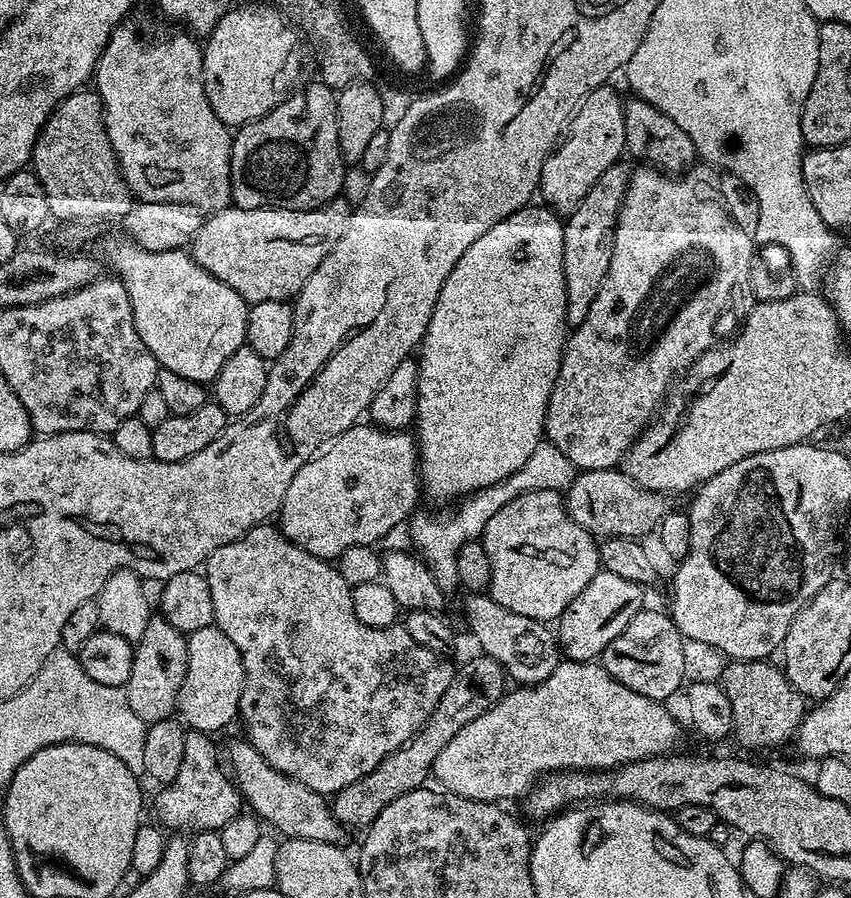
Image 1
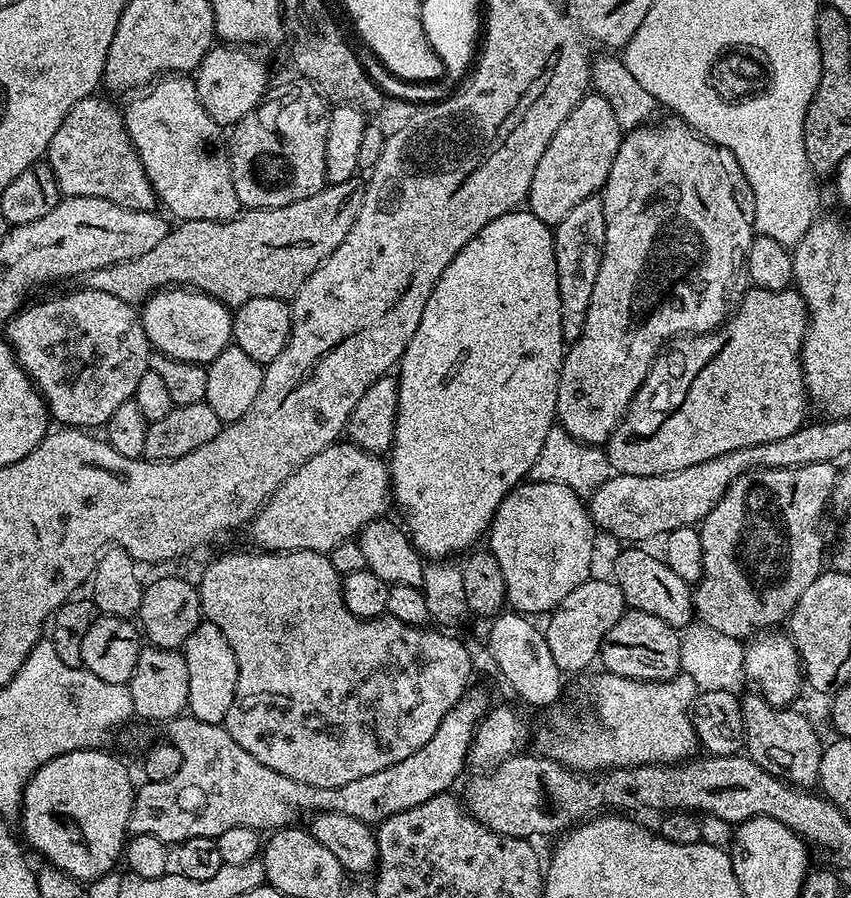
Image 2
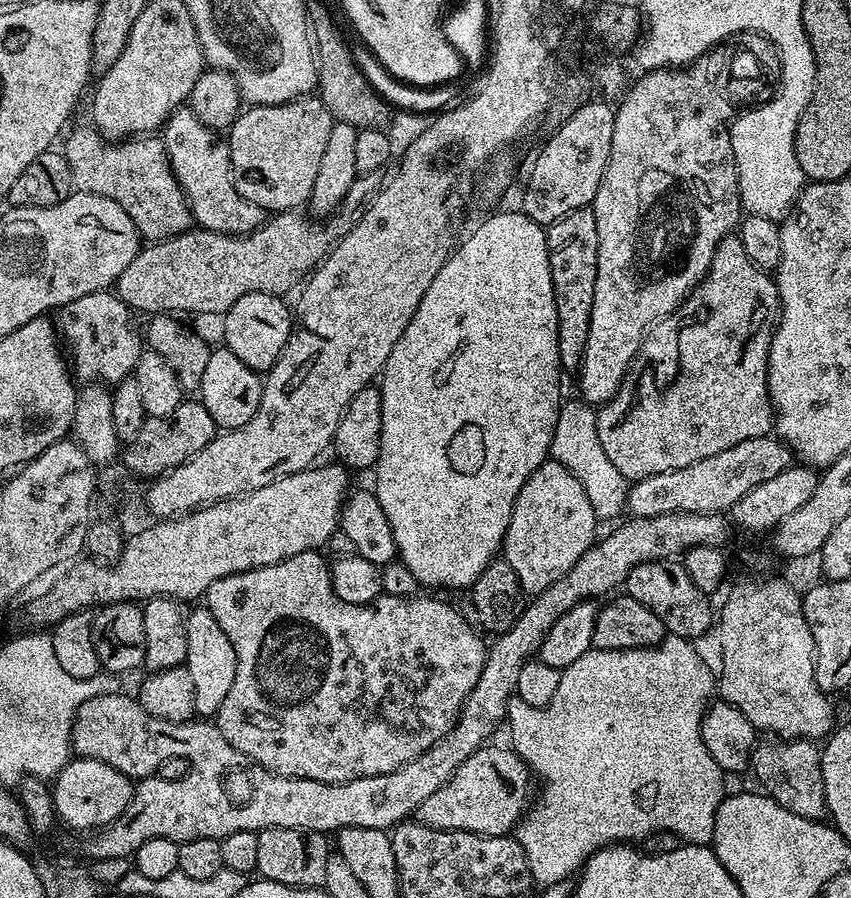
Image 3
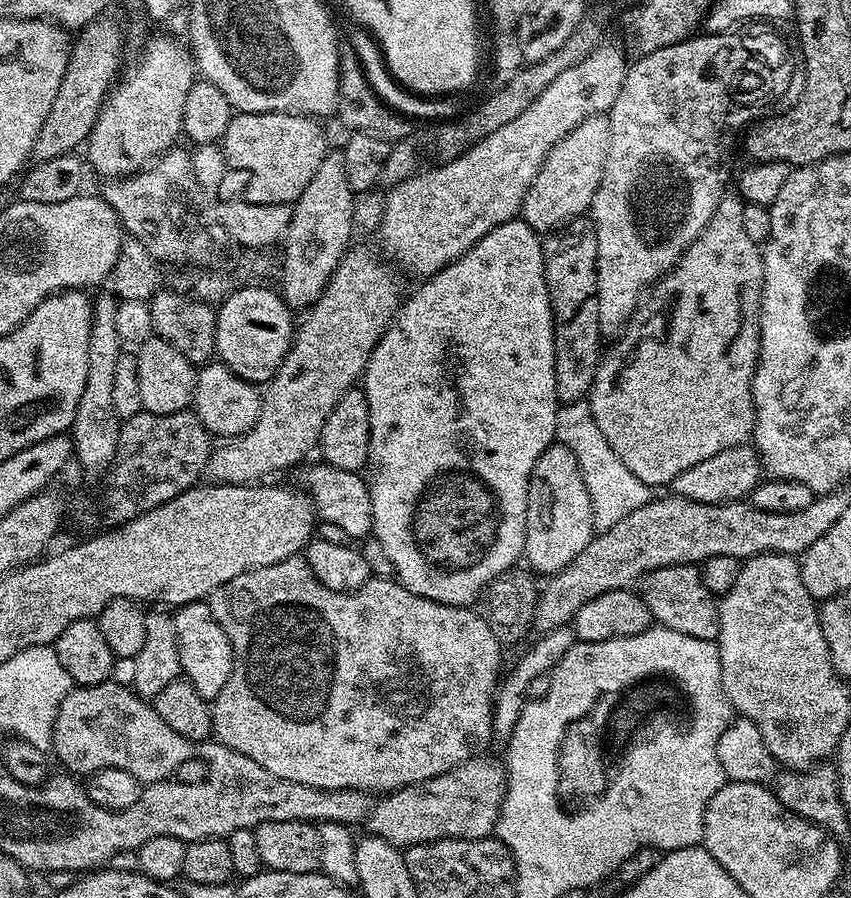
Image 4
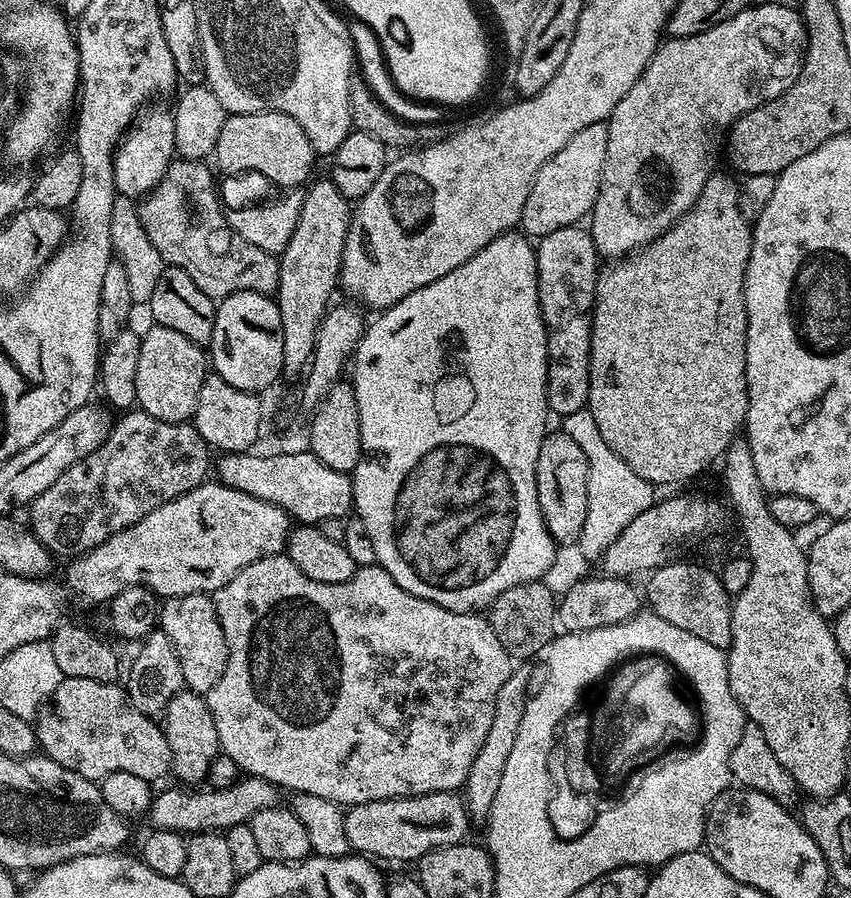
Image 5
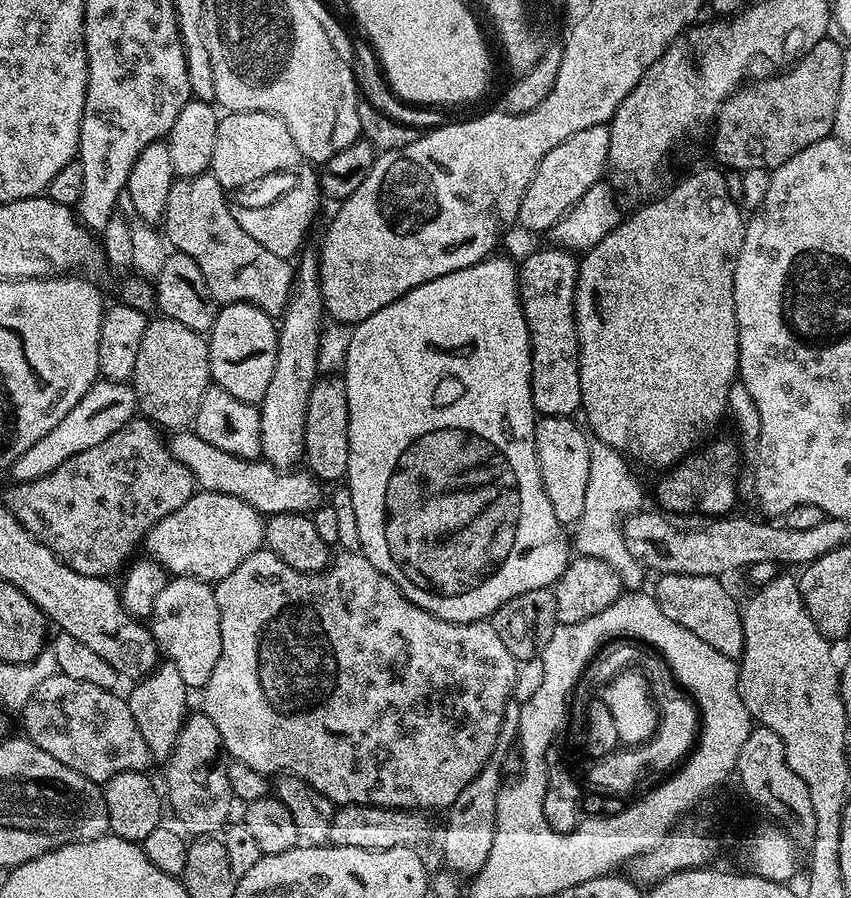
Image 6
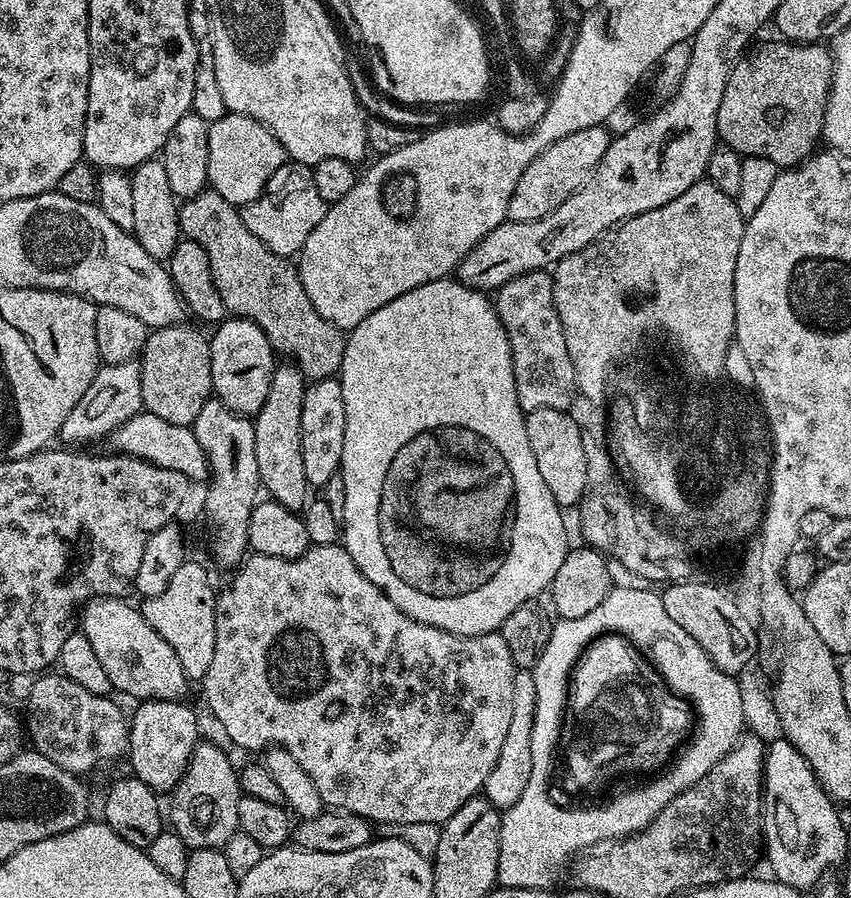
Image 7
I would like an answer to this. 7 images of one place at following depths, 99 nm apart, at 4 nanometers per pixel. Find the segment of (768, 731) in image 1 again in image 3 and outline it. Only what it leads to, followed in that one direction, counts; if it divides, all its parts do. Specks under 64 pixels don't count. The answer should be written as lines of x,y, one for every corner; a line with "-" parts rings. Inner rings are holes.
768,738
752,749
751,771
756,771
759,786
786,810
802,818
823,821
828,816
826,786
822,782
820,748
811,740
782,740

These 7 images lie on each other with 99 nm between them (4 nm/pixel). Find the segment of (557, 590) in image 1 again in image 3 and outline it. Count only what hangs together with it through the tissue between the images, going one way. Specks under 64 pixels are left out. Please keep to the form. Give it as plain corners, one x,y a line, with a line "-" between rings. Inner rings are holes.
549,458
526,478
522,490
518,490
510,526
504,535
502,556
514,574
518,574
525,594
537,594
554,585
586,554
597,539
596,527
594,506
590,506
582,482
564,464

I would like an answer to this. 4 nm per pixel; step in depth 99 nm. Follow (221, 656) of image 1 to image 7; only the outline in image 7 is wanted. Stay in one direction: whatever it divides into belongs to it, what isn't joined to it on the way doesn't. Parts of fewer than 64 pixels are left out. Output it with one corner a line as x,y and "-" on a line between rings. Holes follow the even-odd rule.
186,562
178,566
174,578
170,578
170,586
166,586
162,594
147,597
142,604
146,622
154,626
154,630
166,638
166,642
170,642
170,650
178,654
178,662
192,682
203,681
206,670
210,670
210,661
214,658
217,595
217,589
212,589
208,581
207,570
200,564

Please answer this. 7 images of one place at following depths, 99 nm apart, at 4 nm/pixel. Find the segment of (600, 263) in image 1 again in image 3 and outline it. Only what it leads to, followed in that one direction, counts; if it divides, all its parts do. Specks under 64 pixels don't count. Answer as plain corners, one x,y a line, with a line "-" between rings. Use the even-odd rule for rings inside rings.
591,207
579,208
566,218
547,225
550,274
554,282
558,310
558,358
561,369
579,369
586,350
586,334
590,334
590,310
594,306
594,282
598,278
598,222
594,222

